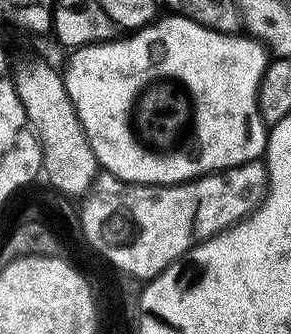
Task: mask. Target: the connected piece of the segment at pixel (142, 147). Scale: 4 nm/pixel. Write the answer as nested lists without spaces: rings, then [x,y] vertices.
[[[186,17],[179,19],[160,18],[145,27],[136,30],[128,39],[116,38],[109,43],[97,43],[93,47],[80,47],[74,52],[71,64],[65,70],[67,92],[77,109],[77,117],[81,117],[81,125],[89,137],[89,145],[93,145],[93,153],[97,157],[100,168],[106,174],[115,175],[126,183],[136,183],[146,187],[176,187],[178,183],[191,183],[205,175],[213,175],[217,171],[228,171],[246,163],[258,163],[267,154],[267,136],[269,128],[259,112],[259,90],[261,81],[267,72],[269,62],[268,48],[258,39],[242,35],[222,35],[213,29],[205,29],[200,23]]]

